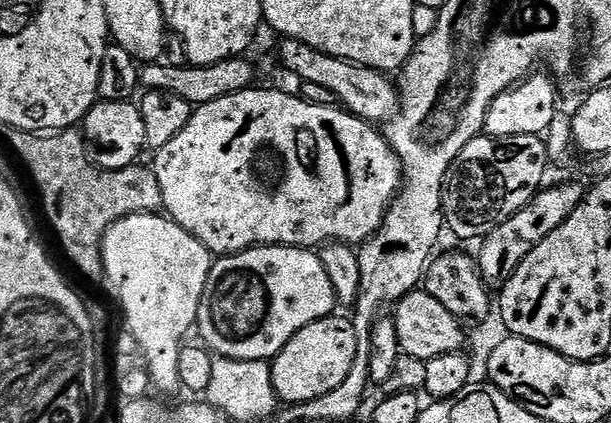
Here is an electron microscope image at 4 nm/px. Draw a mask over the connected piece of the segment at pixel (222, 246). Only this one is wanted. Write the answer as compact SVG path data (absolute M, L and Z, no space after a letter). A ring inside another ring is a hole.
M249 87L240 93L234 95L226 95L222 99L214 99L214 103L206 103L205 105L195 106L192 117L186 123L186 127L182 127L182 131L178 131L178 135L174 135L174 139L170 139L170 143L166 143L166 147L157 149L157 163L155 166L156 178L158 179L158 187L162 187L162 199L164 200L163 212L171 217L173 221L177 221L186 231L190 231L190 235L194 235L194 239L198 239L207 247L208 252L213 255L227 255L230 253L241 253L244 249L251 249L258 245L295 245L297 247L320 247L325 243L347 243L353 247L359 246L361 243L372 240L384 228L384 218L387 217L389 209L392 208L392 202L396 200L402 189L402 166L400 164L400 154L388 144L388 138L383 132L380 133L375 124L364 121L360 117L354 116L343 107L336 105L314 105L311 101L303 96L291 97L288 93L279 93L276 89L256 89L257 87Z

